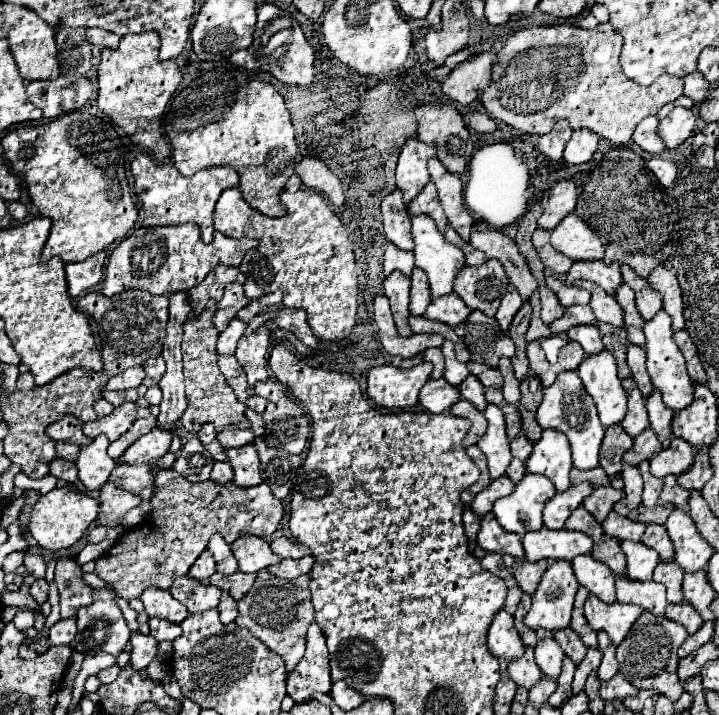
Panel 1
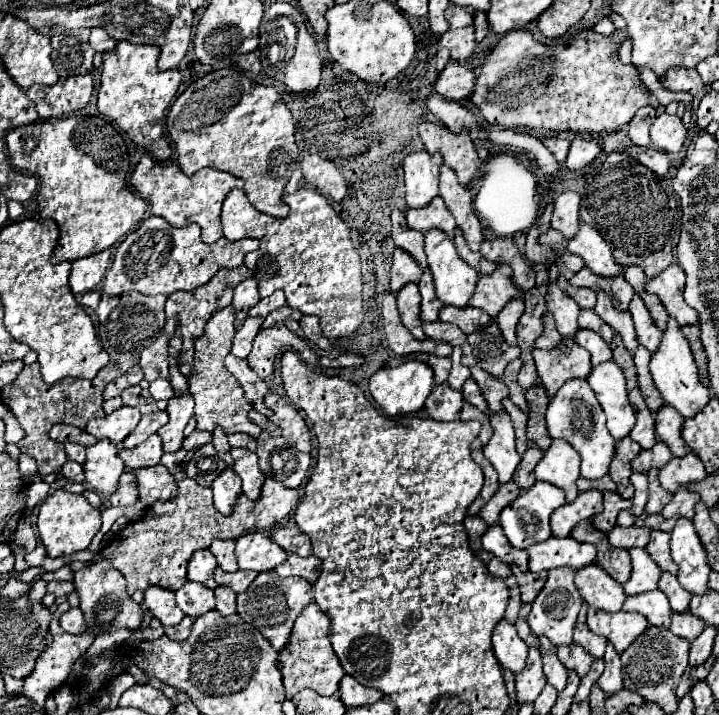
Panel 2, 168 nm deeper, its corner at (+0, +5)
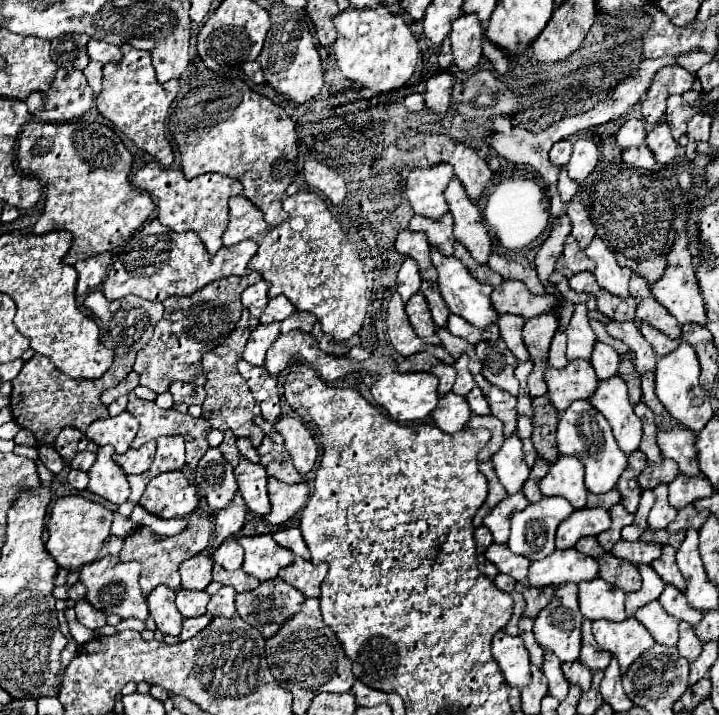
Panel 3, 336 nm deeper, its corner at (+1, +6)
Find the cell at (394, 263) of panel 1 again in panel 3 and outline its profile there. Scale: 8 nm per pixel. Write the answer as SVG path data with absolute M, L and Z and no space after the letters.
M404 258L398 272L398 288L396 288L402 302L408 302L408 298L420 290L420 282L422 278L418 272L418 264L412 258Z

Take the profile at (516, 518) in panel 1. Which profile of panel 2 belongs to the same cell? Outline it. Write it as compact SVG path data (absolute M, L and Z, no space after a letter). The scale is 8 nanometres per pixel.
M537 481L529 491L523 491L509 507L503 509L503 513L501 513L503 533L507 535L509 543L515 549L527 549L527 547L531 547L531 543L543 543L547 537L551 537L551 527L549 527L551 513L557 507L563 507L565 503L567 503L565 495L563 495L563 491L559 491L559 487Z

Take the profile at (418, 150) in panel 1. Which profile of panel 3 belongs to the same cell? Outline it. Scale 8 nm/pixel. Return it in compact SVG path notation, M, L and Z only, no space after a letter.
M434 164L428 168L414 168L406 180L406 196L412 210L422 216L438 218L448 212L444 190L454 178L450 164Z

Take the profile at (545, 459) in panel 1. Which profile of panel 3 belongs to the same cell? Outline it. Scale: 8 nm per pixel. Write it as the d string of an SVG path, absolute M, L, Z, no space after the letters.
M560 454L554 464L550 464L548 474L540 480L540 490L544 496L564 496L576 510L586 506L586 486L582 462L574 456Z

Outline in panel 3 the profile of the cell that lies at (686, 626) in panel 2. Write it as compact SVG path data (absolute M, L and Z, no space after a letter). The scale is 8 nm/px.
M680 622L680 640L678 640L678 652L688 662L694 662L702 650L702 642L694 634L694 628L688 622Z

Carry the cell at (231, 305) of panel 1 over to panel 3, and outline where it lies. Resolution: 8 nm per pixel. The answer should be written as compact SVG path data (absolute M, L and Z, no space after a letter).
M256 282L242 292L242 306L250 312L250 328L260 324L260 314L268 302L268 282Z

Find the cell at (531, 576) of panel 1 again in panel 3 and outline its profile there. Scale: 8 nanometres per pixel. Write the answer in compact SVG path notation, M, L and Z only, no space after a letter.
M516 584L516 590L524 596L526 600L526 610L524 616L534 618L538 614L538 610L542 610L542 606L546 606L554 594L552 586L544 586L544 588L536 588L536 586L522 586Z

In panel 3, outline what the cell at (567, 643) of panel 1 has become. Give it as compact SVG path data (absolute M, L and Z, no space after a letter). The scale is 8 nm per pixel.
M580 660L576 662L564 662L562 664L564 676L570 684L578 684L580 690L588 690L590 682L592 682L592 670L586 668L584 664L580 664Z

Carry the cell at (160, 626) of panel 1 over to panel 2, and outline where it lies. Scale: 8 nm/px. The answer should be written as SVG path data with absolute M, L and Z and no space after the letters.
M185 617L179 625L175 625L175 627L167 627L165 629L165 635L169 637L169 639L173 639L173 641L183 641L183 639L187 639L187 635L191 633L191 627L193 627L193 617Z

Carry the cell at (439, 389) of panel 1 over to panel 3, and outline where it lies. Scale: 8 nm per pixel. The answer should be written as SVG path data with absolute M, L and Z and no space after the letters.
M454 392L444 394L432 412L436 426L444 432L462 430L470 416L472 416L472 412L470 412L470 406L466 406L466 398L460 394L454 394Z

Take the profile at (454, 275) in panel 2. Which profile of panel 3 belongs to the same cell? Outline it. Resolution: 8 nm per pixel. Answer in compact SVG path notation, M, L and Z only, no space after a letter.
M432 246L430 256L432 256L432 264L438 270L440 294L442 294L442 298L444 298L444 302L450 308L452 314L462 316L466 322L472 322L478 328L486 328L490 322L496 322L498 320L498 314L494 312L494 308L490 304L490 292L492 292L492 286L490 284L476 282L476 278L470 272L466 272L466 266L456 256L444 256L434 246Z

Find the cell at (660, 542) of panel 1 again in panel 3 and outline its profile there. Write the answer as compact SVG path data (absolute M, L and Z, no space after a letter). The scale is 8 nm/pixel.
M662 546L662 554L660 558L656 558L652 562L652 568L658 572L658 576L666 582L666 584L674 584L678 590L686 590L684 586L684 578L674 562L674 554L676 554L676 548L674 546Z

